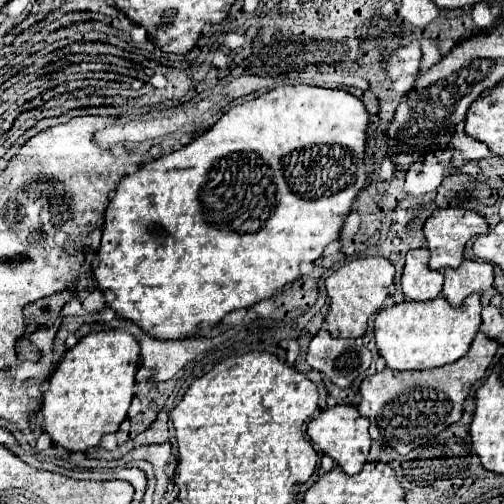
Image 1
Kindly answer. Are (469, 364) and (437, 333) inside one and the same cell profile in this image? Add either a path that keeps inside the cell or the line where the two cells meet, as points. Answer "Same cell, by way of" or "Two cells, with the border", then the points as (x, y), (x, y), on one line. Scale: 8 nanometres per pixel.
Two cells, with the border (387, 368), (404, 372), (423, 371), (451, 365), (467, 354), (471, 344), (474, 342), (475, 336), (480, 331)

